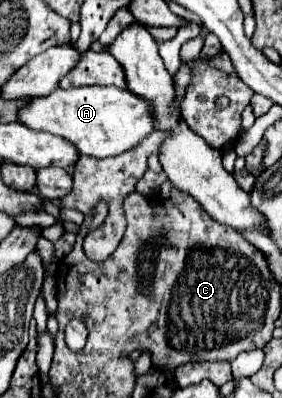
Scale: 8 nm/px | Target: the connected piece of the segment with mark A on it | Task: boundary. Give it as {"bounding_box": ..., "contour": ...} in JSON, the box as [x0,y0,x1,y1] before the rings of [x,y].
{"bounding_box":[17,87,153,159],"contour":[[[117,87],[55,89],[45,97],[29,99],[29,103],[17,111],[17,117],[25,127],[63,137],[75,145],[79,155],[97,159],[119,155],[135,147],[153,129],[149,107],[145,107],[137,95],[129,95],[127,89]]]}

